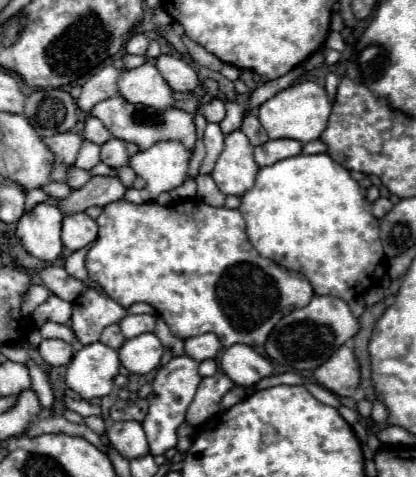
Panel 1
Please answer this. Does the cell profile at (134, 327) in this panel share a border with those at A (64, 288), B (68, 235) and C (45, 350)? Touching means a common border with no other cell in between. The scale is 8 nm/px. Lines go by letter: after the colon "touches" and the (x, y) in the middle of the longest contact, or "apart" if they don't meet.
A: apart
B: apart
C: apart

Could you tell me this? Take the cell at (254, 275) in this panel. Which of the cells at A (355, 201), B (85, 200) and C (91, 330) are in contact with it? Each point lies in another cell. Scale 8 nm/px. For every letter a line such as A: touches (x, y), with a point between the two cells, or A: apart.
A: touches (271, 258)
B: touches (112, 202)
C: touches (116, 300)

